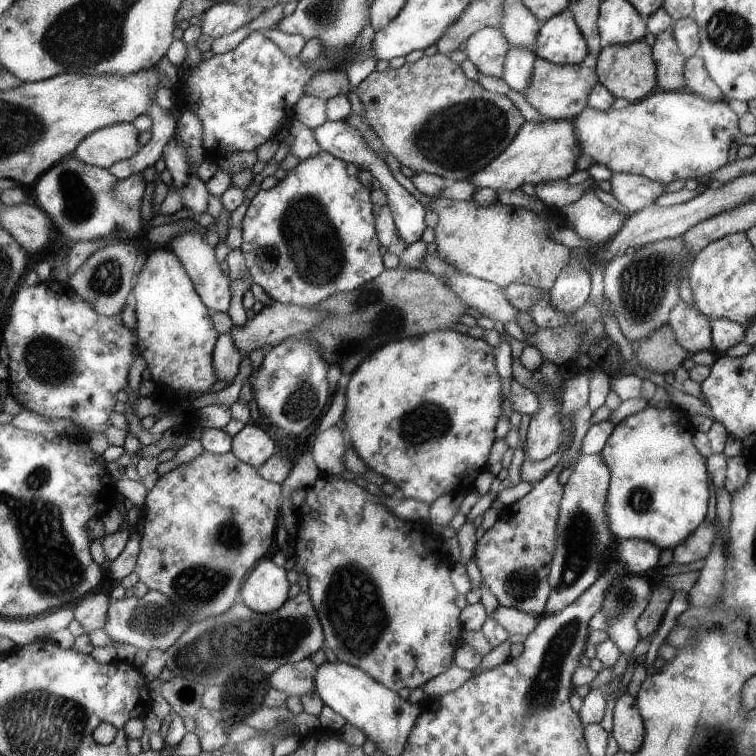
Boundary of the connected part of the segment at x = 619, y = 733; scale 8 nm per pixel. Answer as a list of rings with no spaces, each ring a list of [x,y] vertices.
[[[628,692],[619,695],[613,713],[612,736],[624,752],[638,752],[644,742],[644,724],[636,700]]]

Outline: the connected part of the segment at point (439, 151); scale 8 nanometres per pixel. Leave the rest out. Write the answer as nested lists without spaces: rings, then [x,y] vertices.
[[[442,53],[424,55],[400,68],[374,70],[356,87],[354,92],[363,104],[364,116],[386,151],[416,174],[434,174],[446,180],[468,180],[502,154],[527,122],[510,97],[490,92],[479,82],[470,80],[458,63]]]

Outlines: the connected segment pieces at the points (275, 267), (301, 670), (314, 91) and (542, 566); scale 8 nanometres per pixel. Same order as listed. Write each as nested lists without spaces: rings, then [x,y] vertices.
[[[322,151],[318,156],[301,160],[300,163],[291,171],[288,171],[286,177],[279,180],[274,187],[269,190],[260,189],[259,192],[251,198],[241,222],[243,242],[239,249],[244,254],[245,263],[246,266],[248,266],[248,272],[250,272],[253,283],[262,286],[262,290],[264,290],[272,300],[288,305],[316,306],[316,304],[322,303],[323,300],[330,298],[333,294],[355,291],[356,288],[362,287],[363,284],[383,274],[384,264],[382,264],[382,254],[380,254],[380,244],[378,244],[379,238],[376,238],[376,232],[378,230],[374,230],[374,214],[372,214],[370,192],[368,192],[368,188],[360,182],[360,178],[358,178],[360,171],[356,164],[344,162],[344,160],[336,158],[333,154]]]
[[[309,658],[294,664],[283,664],[270,675],[270,686],[288,696],[304,696],[315,692],[315,674],[318,666]]]
[[[343,68],[331,71],[322,70],[322,72],[316,72],[316,76],[308,82],[304,96],[313,96],[328,101],[342,94],[347,95],[350,88],[350,81]]]
[[[558,462],[558,464],[556,464],[556,466],[546,475],[546,478],[535,483],[532,490],[530,490],[530,492],[528,492],[523,498],[520,498],[520,500],[517,500],[511,505],[505,505],[504,508],[502,508],[502,512],[498,514],[498,519],[494,522],[494,525],[486,530],[484,536],[482,536],[480,540],[476,541],[474,562],[476,562],[478,568],[480,568],[481,580],[486,584],[486,588],[496,596],[499,606],[521,610],[526,614],[532,614],[532,616],[537,617],[542,617],[545,614],[546,602],[551,591],[548,580],[548,575],[550,574],[550,563],[552,562],[552,558],[554,558],[554,550],[556,550],[556,542],[558,542],[558,534],[556,534],[556,530],[558,530],[558,516],[560,516],[560,501],[562,500],[562,486],[558,484],[558,476],[563,468],[564,464]]]

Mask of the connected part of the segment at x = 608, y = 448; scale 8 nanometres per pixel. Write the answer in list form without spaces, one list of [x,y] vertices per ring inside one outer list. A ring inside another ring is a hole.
[[[649,403],[638,414],[624,418],[615,424],[600,456],[610,471],[610,486],[606,498],[608,528],[617,540],[648,540],[660,550],[672,550],[684,543],[703,524],[710,500],[710,482],[704,456],[692,444],[692,426],[682,410],[672,410],[672,405],[663,409]]]

